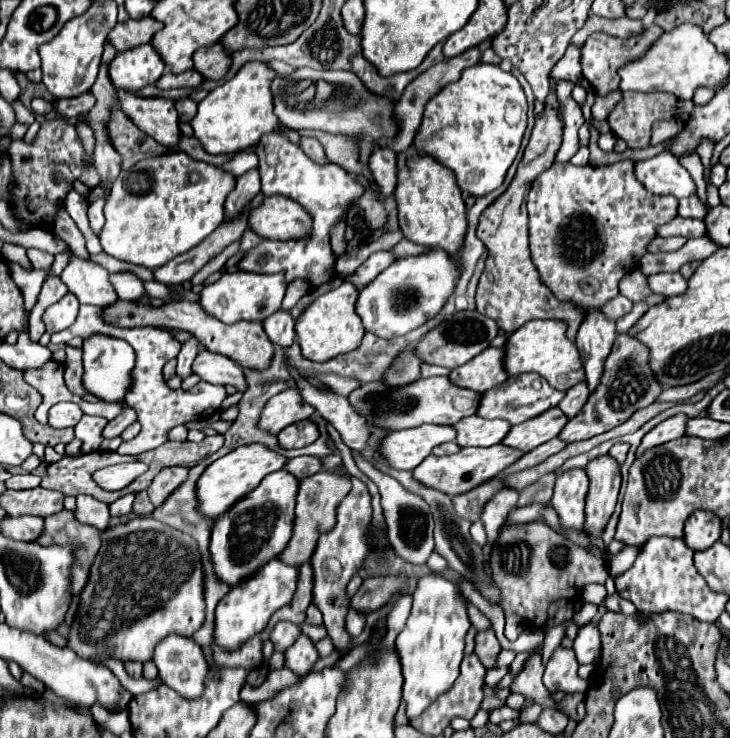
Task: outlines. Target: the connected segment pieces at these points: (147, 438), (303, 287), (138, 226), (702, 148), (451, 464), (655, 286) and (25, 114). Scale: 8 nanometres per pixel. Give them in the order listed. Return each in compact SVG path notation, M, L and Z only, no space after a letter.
M83 304L81 306L81 312L79 312L79 320L75 320L75 326L63 330L63 332L57 332L51 336L51 342L61 346L61 344L67 344L69 340L73 340L75 336L79 338L89 338L93 334L103 334L103 336L115 336L115 338L121 338L125 342L131 344L131 348L135 350L137 354L137 364L135 364L135 370L133 370L133 386L131 390L127 392L127 398L125 398L125 404L135 408L137 416L139 416L139 424L143 426L139 436L129 440L129 442L123 442L119 446L119 454L131 454L131 456L139 456L147 450L155 450L159 448L161 444L167 442L167 434L171 428L179 426L179 424L185 424L191 422L191 420L199 420L199 418L205 418L209 414L215 414L221 406L221 402L225 400L225 388L221 386L213 386L209 382L199 382L195 384L195 388L191 390L169 390L167 388L167 382L163 378L163 366L167 360L175 358L179 354L179 342L167 332L167 330L159 330L159 328L115 328L115 326L109 326L109 324L103 324L101 320L101 310L103 308L95 308L95 306L87 306Z
M295 280L295 282L291 282L279 310L281 310L281 312L283 312L283 310L291 310L291 308L299 302L299 298L301 298L303 294L307 294L307 290L309 290L309 286L307 286L305 280Z
M183 152L141 160L117 176L105 200L101 248L121 262L155 270L201 244L221 224L223 204L233 188L235 178L231 174L213 164L195 162Z
M703 140L700 144L699 148L697 149L698 154L700 155L701 161L704 165L704 175L706 179L707 185L710 184L709 175L710 175L710 159L712 157L714 144L710 140Z
M495 444L489 448L461 448L461 452L457 452L453 456L429 456L429 458L425 458L413 470L413 476L415 476L415 480L419 480L427 488L441 490L449 496L457 496L457 494L469 492L471 488L495 478L499 472L503 472L503 468L509 468L521 456L523 456L523 452L509 448L505 444Z
M661 272L661 274L649 276L649 286L655 294L677 296L677 294L683 294L687 290L687 280L679 272L675 272L675 274Z
M19 100L13 102L13 110L15 110L15 116L17 116L17 122L25 122L25 124L33 124L33 112L27 110Z

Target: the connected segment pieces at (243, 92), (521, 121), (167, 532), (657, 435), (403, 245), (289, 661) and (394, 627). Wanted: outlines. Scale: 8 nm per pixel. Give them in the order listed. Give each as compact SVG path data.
M247 62L231 80L223 82L211 90L197 106L197 114L191 118L193 136L201 142L203 150L209 154L233 154L247 150L259 142L263 134L277 128L279 118L273 114L273 100L269 84L275 72L263 62Z
M477 64L465 68L461 78L445 86L437 96L433 96L423 112L421 126L417 128L413 146L419 156L431 156L455 174L457 186L469 196L485 196L499 188L509 166L513 164L519 144L527 126L527 102L521 84L509 72L503 72L493 64Z
M133 518L127 524L105 530L101 534L101 542L101 550L91 566L89 582L81 592L81 606L67 644L79 658L103 660L113 656L123 662L147 662L153 656L153 648L169 634L191 636L201 628L205 620L203 564L197 542L189 534L153 518Z
M677 414L677 416L661 422L661 424L657 424L649 434L645 434L641 446L639 446L637 452L635 452L635 458L639 458L643 452L647 452L647 448L655 448L655 446L659 446L659 444L671 442L671 440L683 436L685 422L687 422L687 416L685 416L685 414Z
M403 238L399 244L395 244L395 246L391 248L391 252L393 252L395 260L397 260L397 258L407 258L407 256L419 256L419 254L423 254L425 250L427 250L425 246L413 244L413 242L405 240L405 238Z
M299 636L295 644L285 650L285 668L293 670L295 674L307 674L317 658L319 654L315 652L315 644L307 636Z
M404 594L394 604L391 614L389 614L389 632L383 640L383 648L389 648L393 646L397 634L403 630L405 622L407 622L407 616L412 606L412 596Z

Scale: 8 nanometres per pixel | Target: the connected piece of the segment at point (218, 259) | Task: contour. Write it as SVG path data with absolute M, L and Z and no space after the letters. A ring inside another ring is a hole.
M233 242L233 244L229 244L221 254L217 254L211 262L207 262L193 278L191 278L191 286L197 286L197 284L201 284L207 276L211 276L213 272L217 272L233 254L237 254L237 250L239 250L239 242Z

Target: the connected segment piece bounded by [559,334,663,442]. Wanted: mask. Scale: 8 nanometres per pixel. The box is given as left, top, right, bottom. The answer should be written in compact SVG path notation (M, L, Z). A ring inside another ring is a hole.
M619 334L615 338L611 354L605 360L603 380L599 380L599 388L595 388L595 392L591 392L591 396L589 396L587 404L581 408L581 412L567 422L567 428L561 430L561 434L559 434L561 440L579 442L579 440L587 440L591 436L603 434L603 432L615 428L617 424L623 424L625 420L629 420L629 416L633 412L637 412L639 408L653 404L657 400L657 396L661 394L663 386L655 380L655 374L651 372L651 366L647 364L647 360L649 360L649 352L647 352L645 344L639 344L639 340L635 340L633 336Z

